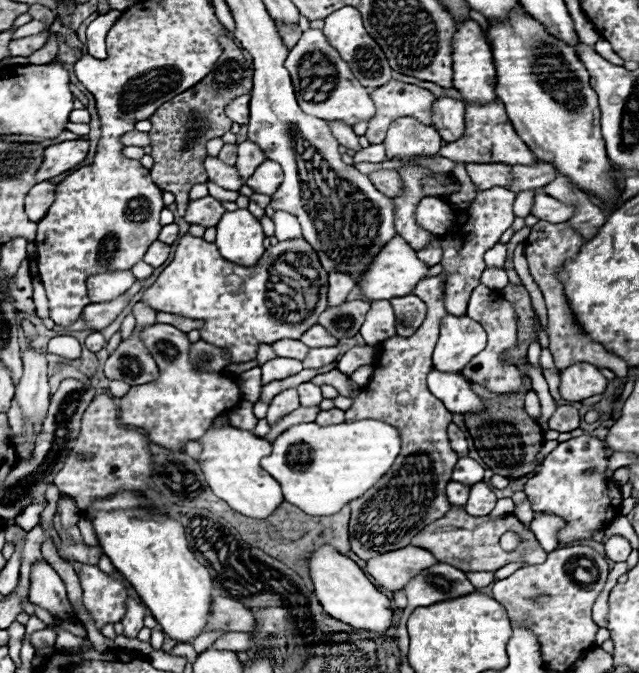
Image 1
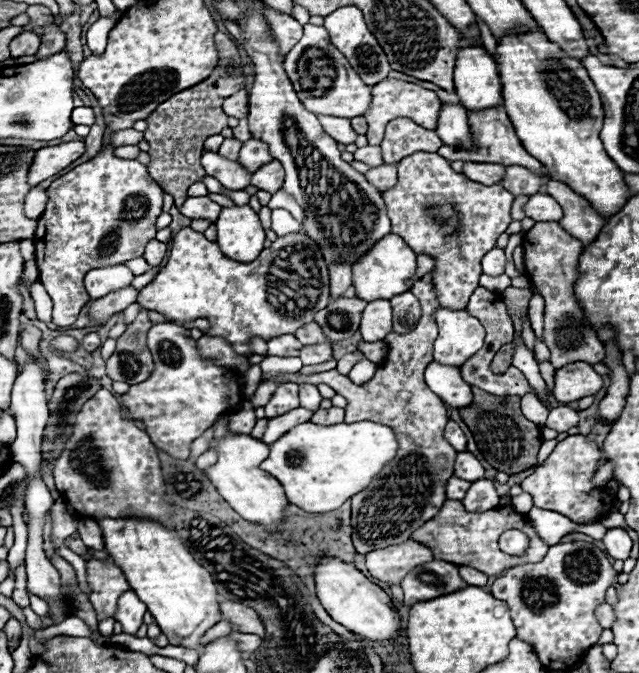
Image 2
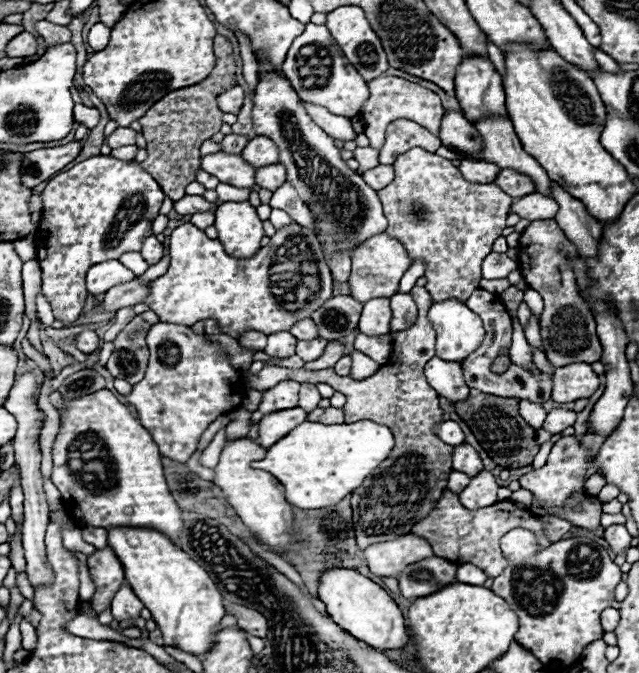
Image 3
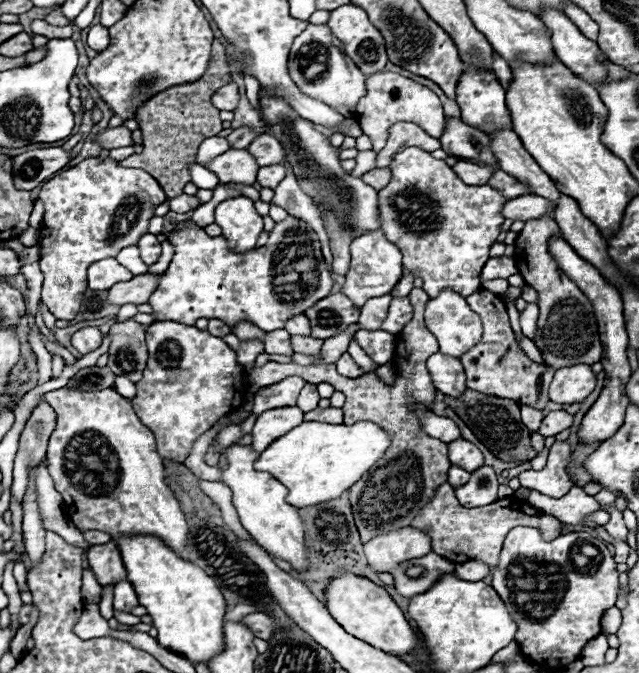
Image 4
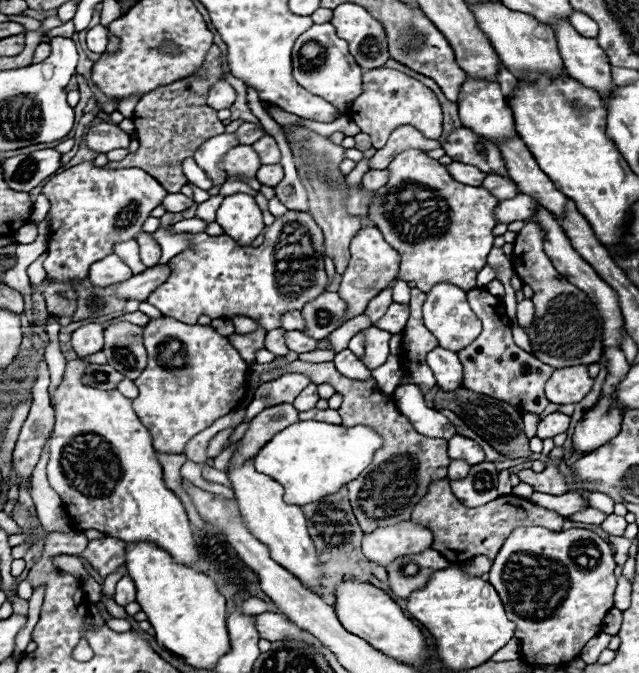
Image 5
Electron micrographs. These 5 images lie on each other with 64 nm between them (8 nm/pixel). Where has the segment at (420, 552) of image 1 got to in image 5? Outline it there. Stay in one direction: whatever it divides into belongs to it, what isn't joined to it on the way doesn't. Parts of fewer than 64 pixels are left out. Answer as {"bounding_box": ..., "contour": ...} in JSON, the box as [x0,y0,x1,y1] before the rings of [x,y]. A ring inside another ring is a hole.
{"bounding_box":[362,520,432,566],"contour":[[[412,520],[376,528],[374,532],[362,538],[364,556],[378,566],[386,566],[390,564],[390,560],[398,556],[422,552],[430,546],[432,546],[432,532]]]}

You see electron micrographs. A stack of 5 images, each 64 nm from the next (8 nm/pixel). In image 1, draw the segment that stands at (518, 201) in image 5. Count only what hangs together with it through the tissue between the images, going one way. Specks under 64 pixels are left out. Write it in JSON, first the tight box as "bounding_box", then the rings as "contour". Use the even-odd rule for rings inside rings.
{"bounding_box":[532,192,574,222],"contour":[[[538,192],[534,196],[534,204],[532,204],[532,212],[538,220],[550,220],[550,222],[566,222],[572,216],[574,208],[568,204],[562,204],[560,200]]]}

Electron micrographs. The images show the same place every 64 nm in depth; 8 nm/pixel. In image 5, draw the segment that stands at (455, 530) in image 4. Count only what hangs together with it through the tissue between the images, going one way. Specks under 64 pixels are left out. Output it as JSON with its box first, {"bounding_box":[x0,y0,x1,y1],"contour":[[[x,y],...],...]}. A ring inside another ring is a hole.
{"bounding_box":[412,478,564,562],"contour":[[[448,478],[434,480],[426,492],[426,496],[414,506],[412,520],[430,528],[434,534],[432,548],[438,550],[444,558],[450,562],[464,562],[474,556],[488,556],[494,560],[498,554],[498,548],[504,544],[504,540],[510,536],[512,530],[520,526],[546,526],[550,530],[562,530],[564,518],[552,510],[546,510],[530,500],[524,500],[520,496],[508,494],[500,496],[484,506],[478,508],[466,508],[450,490]]]}

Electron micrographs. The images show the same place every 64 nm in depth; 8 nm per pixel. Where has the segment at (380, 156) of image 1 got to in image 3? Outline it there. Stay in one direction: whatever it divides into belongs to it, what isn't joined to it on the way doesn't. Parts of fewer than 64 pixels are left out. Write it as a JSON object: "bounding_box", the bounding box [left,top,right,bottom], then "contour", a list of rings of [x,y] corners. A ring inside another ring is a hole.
{"bounding_box":[354,146,378,174],"contour":[[[366,146],[366,148],[356,148],[356,150],[354,150],[354,158],[356,158],[358,164],[360,164],[360,168],[356,170],[358,174],[362,174],[362,172],[374,168],[374,166],[378,166],[378,150],[374,150],[374,148],[370,148],[370,146]]]}

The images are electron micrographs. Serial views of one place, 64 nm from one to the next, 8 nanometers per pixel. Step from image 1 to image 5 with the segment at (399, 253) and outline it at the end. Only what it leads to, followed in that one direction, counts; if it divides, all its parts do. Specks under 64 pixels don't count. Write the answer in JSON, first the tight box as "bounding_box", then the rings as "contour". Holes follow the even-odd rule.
{"bounding_box":[338,224,398,320],"contour":[[[366,224],[358,230],[358,234],[352,238],[350,244],[350,262],[346,272],[342,274],[342,282],[338,288],[340,298],[346,302],[346,320],[364,314],[368,300],[372,300],[382,288],[390,286],[390,282],[396,280],[398,274],[398,252],[394,252],[394,248],[390,248],[390,244],[386,244],[386,240],[382,238],[382,234],[378,232],[378,228],[374,228],[372,224]]]}

